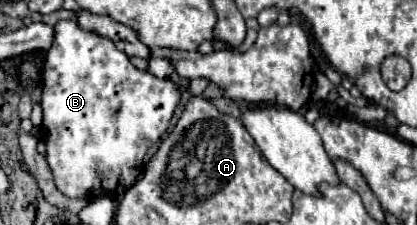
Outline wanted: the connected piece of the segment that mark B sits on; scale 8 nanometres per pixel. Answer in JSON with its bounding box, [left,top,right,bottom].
[42,19,182,201]

